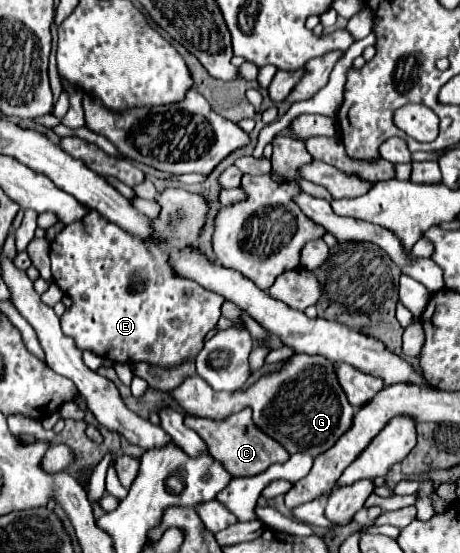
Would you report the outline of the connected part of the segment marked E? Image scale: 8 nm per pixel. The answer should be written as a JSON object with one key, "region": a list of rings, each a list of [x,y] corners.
{"region":[[[90,210],[84,222],[72,222],[50,244],[52,278],[60,290],[72,300],[72,306],[60,316],[62,332],[74,338],[80,350],[90,350],[100,358],[112,362],[136,364],[146,362],[160,368],[172,368],[184,364],[184,360],[196,356],[204,346],[206,334],[216,328],[220,318],[222,296],[202,288],[200,284],[180,278],[168,266],[168,250],[142,242],[120,226],[104,220],[96,210]]]}

